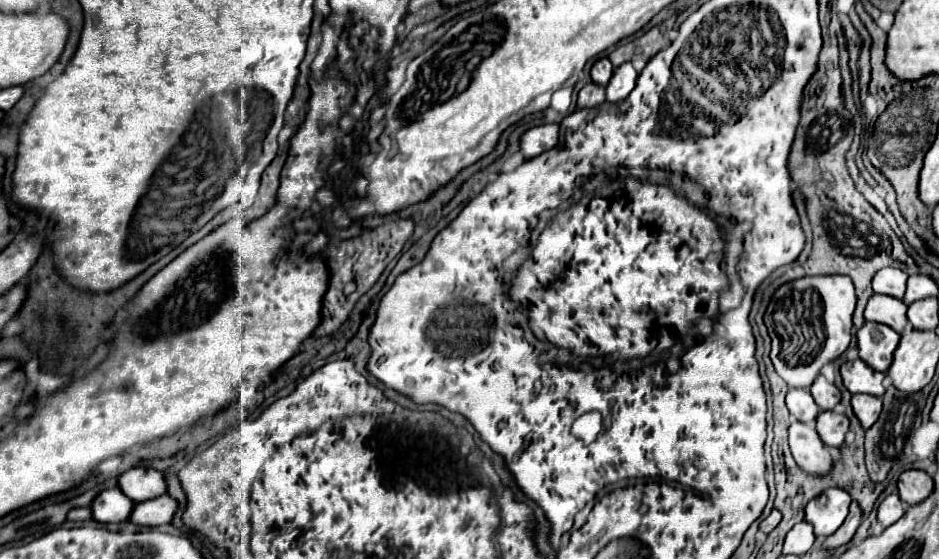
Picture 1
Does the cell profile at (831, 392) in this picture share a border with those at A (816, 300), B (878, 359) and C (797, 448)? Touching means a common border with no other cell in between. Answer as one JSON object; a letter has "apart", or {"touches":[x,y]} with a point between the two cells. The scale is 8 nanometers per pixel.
{"A":{"touches":[813,381]},"B":"apart","C":"apart"}

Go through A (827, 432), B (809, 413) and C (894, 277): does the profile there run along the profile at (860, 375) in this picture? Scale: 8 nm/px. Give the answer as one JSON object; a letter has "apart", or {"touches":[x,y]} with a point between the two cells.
{"A":"apart","B":"apart","C":"apart"}

